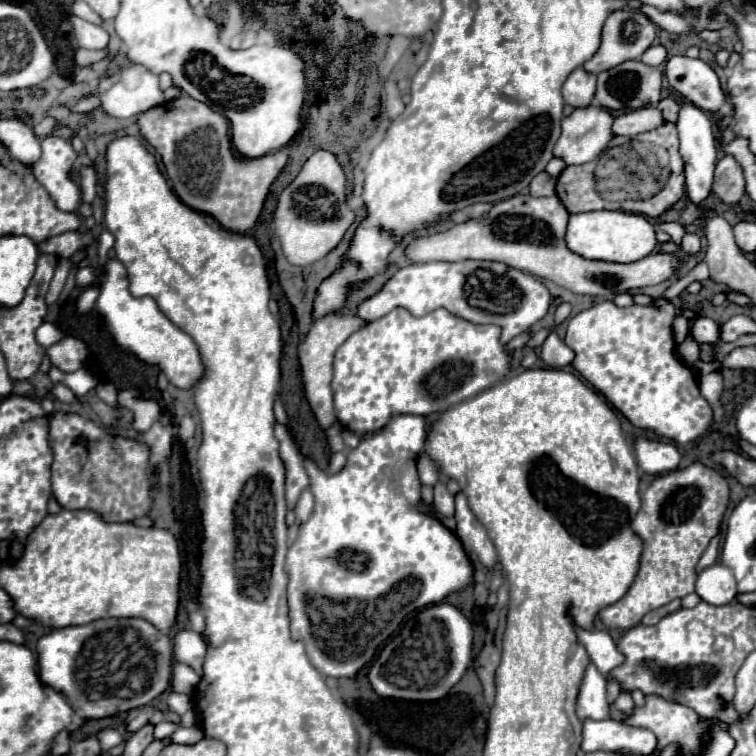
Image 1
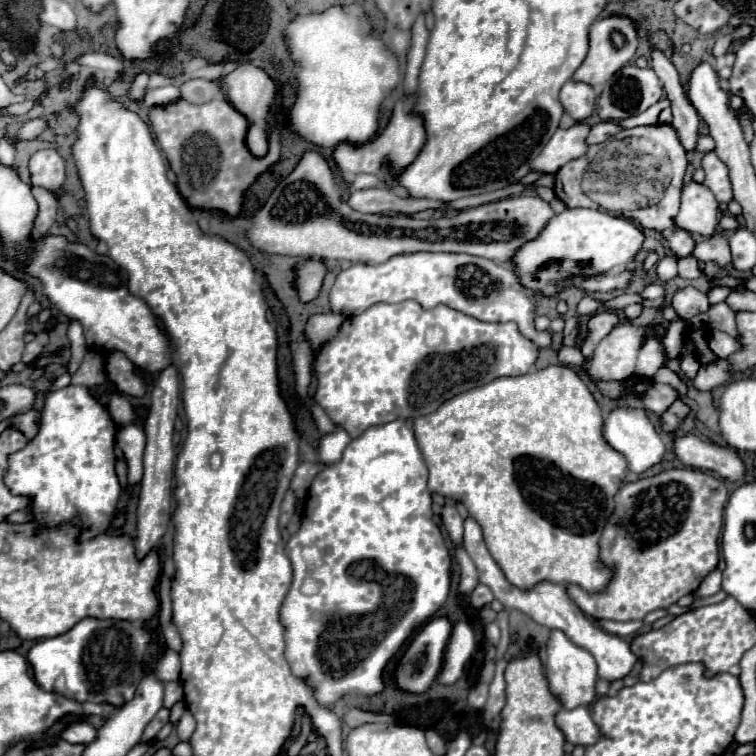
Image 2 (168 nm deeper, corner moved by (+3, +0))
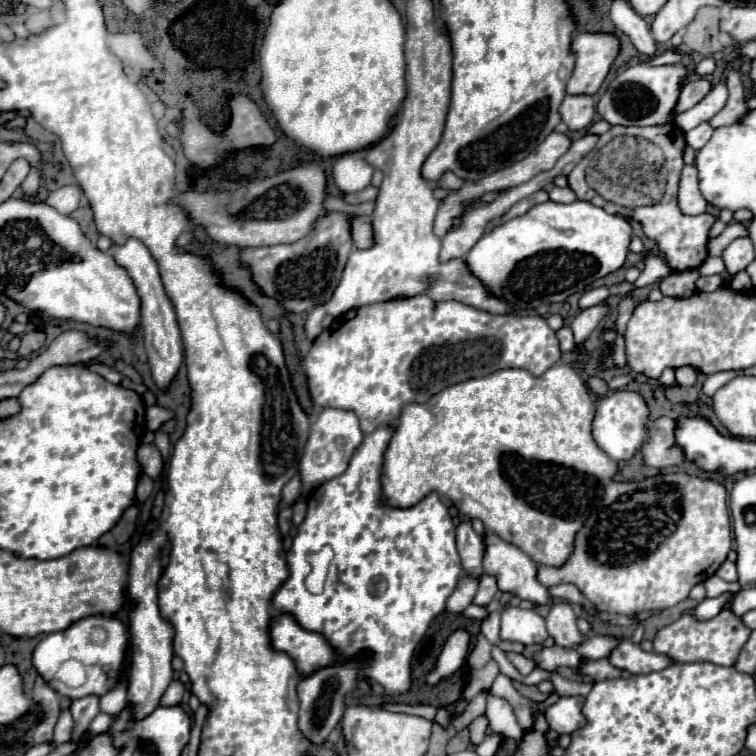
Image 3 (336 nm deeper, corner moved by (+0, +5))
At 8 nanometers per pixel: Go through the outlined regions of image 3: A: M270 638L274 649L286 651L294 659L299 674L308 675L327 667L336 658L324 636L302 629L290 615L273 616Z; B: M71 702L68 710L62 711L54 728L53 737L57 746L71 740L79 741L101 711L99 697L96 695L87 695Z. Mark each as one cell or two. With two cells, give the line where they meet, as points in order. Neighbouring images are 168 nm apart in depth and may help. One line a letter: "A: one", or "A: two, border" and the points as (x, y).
A: one
B: two, border (68, 709), (74, 721), (73, 739)

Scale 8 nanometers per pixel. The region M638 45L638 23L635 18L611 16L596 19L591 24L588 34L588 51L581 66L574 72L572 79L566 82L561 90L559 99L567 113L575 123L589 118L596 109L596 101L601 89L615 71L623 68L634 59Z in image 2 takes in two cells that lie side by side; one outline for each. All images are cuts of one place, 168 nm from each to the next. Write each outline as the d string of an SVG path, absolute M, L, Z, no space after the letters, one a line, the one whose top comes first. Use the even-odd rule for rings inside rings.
M611 16L596 19L591 24L588 34L588 51L581 66L574 72L575 82L587 83L596 89L601 89L608 79L615 75L615 71L623 68L634 59L638 45L638 23L635 18L625 16Z
M571 79L562 86L559 99L564 113L578 123L583 122L594 113L598 95L599 89L594 86Z

